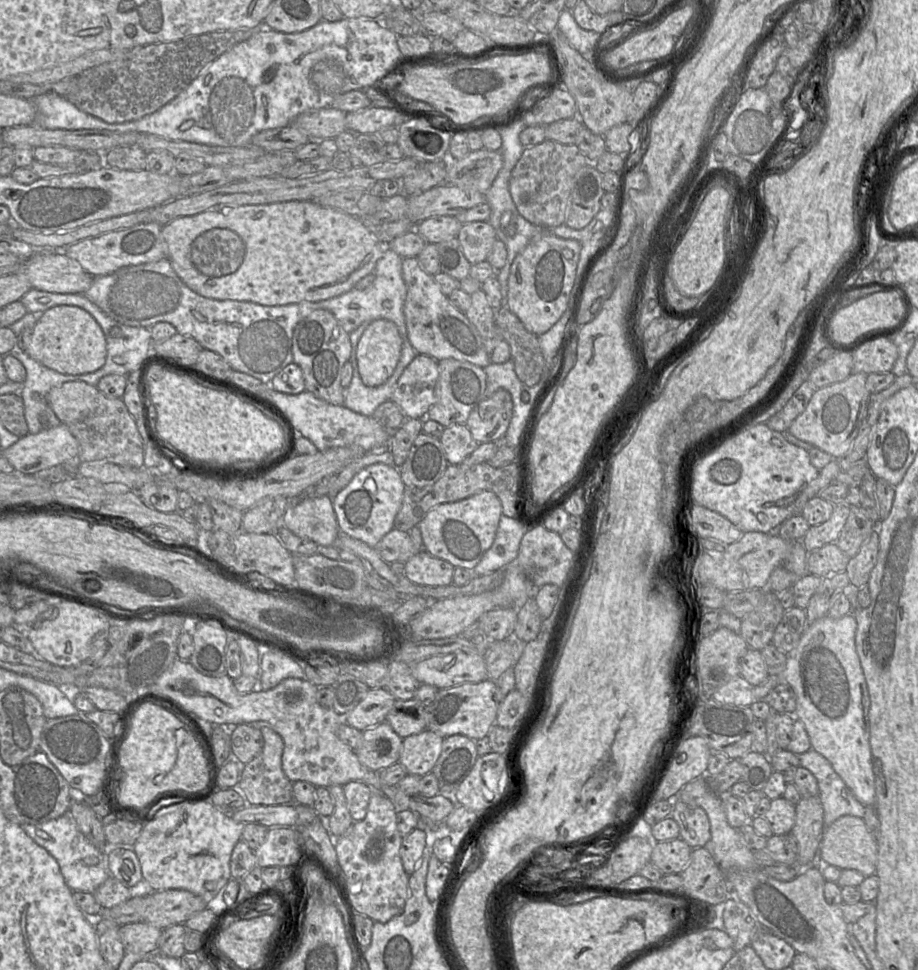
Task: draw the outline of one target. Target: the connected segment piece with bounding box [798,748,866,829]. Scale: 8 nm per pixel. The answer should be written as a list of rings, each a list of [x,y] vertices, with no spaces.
[[[811,748],[798,757],[800,766],[808,769],[817,779],[825,829],[845,815],[864,818],[866,807],[857,800],[824,756]]]

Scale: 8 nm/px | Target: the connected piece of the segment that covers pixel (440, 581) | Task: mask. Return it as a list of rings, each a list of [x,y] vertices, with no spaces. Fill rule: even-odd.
[[[422,549],[405,562],[405,576],[419,585],[447,586],[452,584],[455,567]]]

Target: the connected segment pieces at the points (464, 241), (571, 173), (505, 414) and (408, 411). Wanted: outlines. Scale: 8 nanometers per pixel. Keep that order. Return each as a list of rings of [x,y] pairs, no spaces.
[[[474,221],[463,224],[457,238],[466,259],[476,264],[487,259],[497,236],[488,221]]]
[[[545,139],[532,147],[524,147],[511,171],[509,191],[522,217],[542,228],[554,228],[565,222],[573,178],[588,162],[579,148]]]
[[[498,389],[490,397],[485,397],[470,413],[466,426],[473,439],[478,443],[494,442],[505,436],[513,411],[511,395],[504,389]]]
[[[417,354],[404,369],[397,381],[391,400],[402,410],[407,419],[425,419],[436,400],[436,385],[439,376],[438,361],[425,354]]]

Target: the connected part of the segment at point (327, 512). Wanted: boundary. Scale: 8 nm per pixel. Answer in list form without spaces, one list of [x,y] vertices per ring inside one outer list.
[[[325,495],[290,501],[290,506],[282,518],[282,526],[320,546],[334,545],[339,526],[333,508],[333,498]]]

